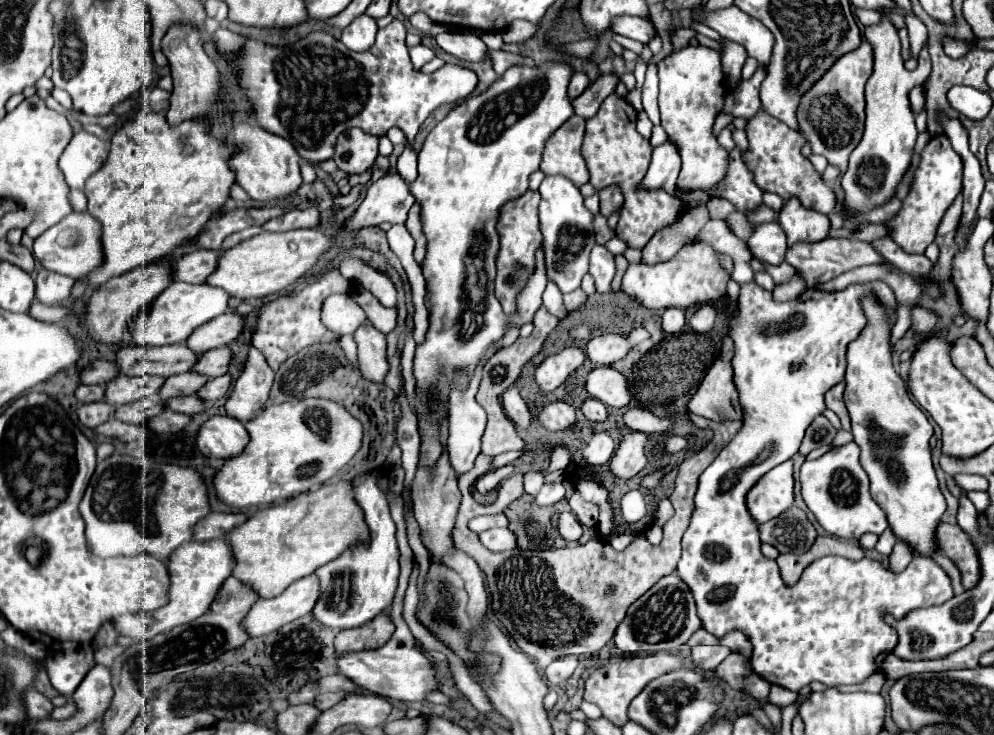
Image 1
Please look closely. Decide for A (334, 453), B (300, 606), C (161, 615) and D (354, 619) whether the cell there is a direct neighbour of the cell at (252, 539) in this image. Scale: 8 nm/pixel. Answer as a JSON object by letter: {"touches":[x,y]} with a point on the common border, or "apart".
{"A":{"touches":[296,494]},"B":{"touches":[287,586]},"C":{"touches":[232,554]},"D":{"touches":[353,544]}}

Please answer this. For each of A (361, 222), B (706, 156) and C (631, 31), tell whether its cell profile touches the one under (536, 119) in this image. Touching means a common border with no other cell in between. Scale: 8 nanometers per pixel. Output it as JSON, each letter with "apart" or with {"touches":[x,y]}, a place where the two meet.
{"A":{"touches":[411,193]},"B":"apart","C":"apart"}

